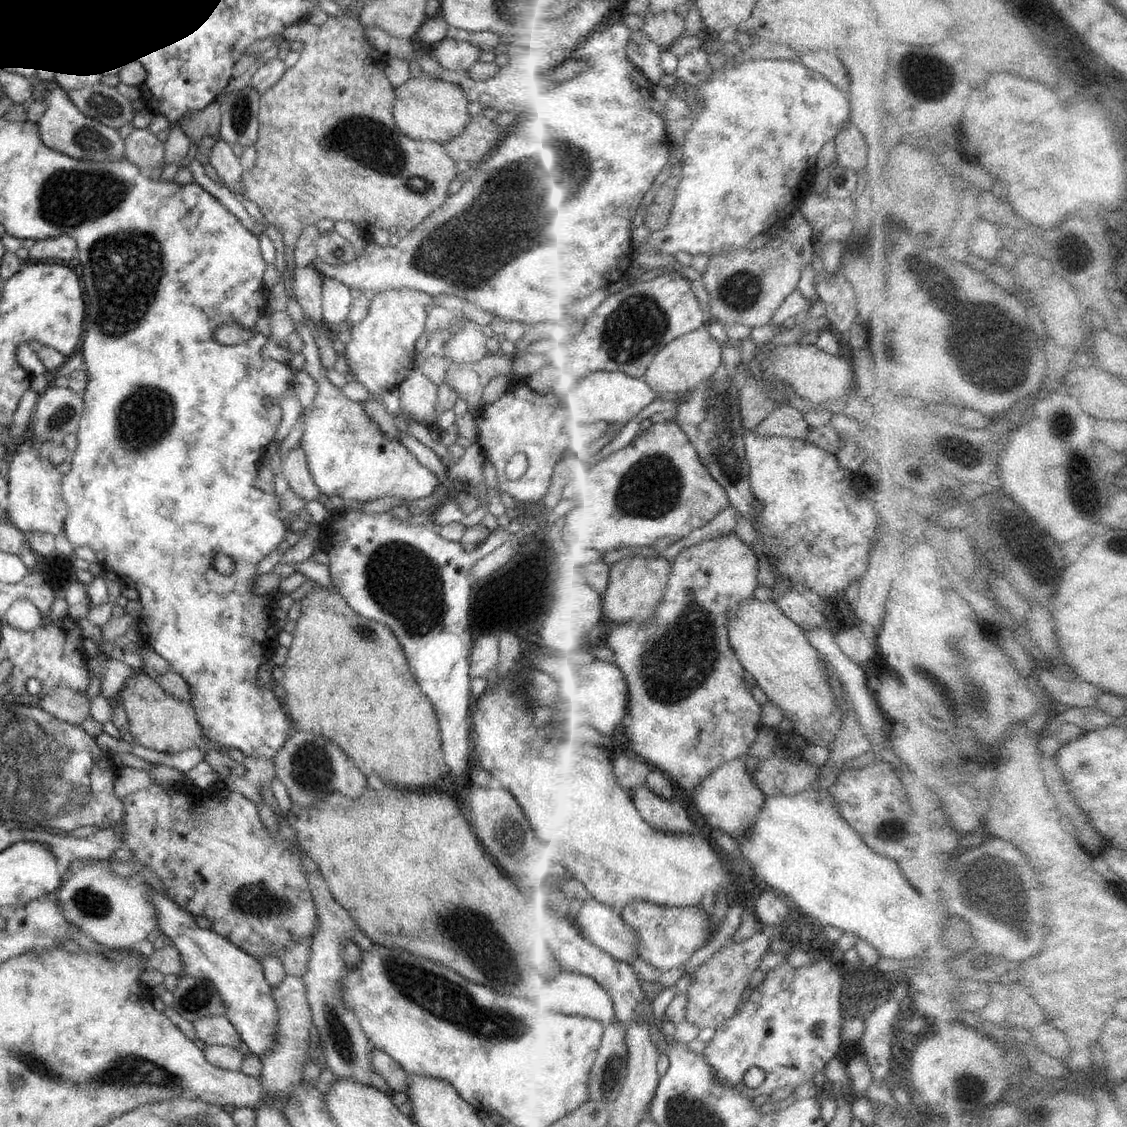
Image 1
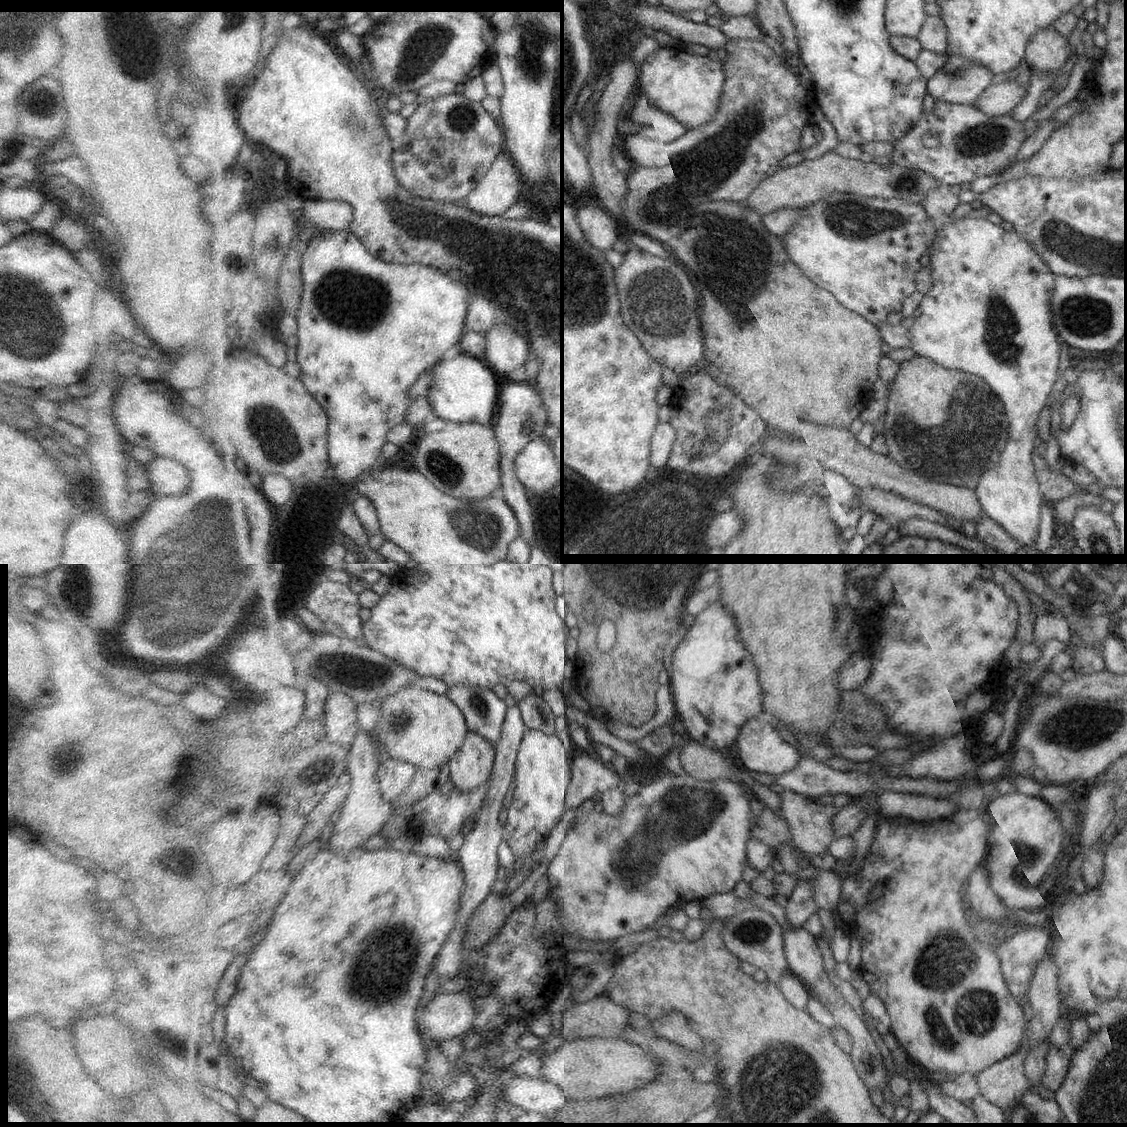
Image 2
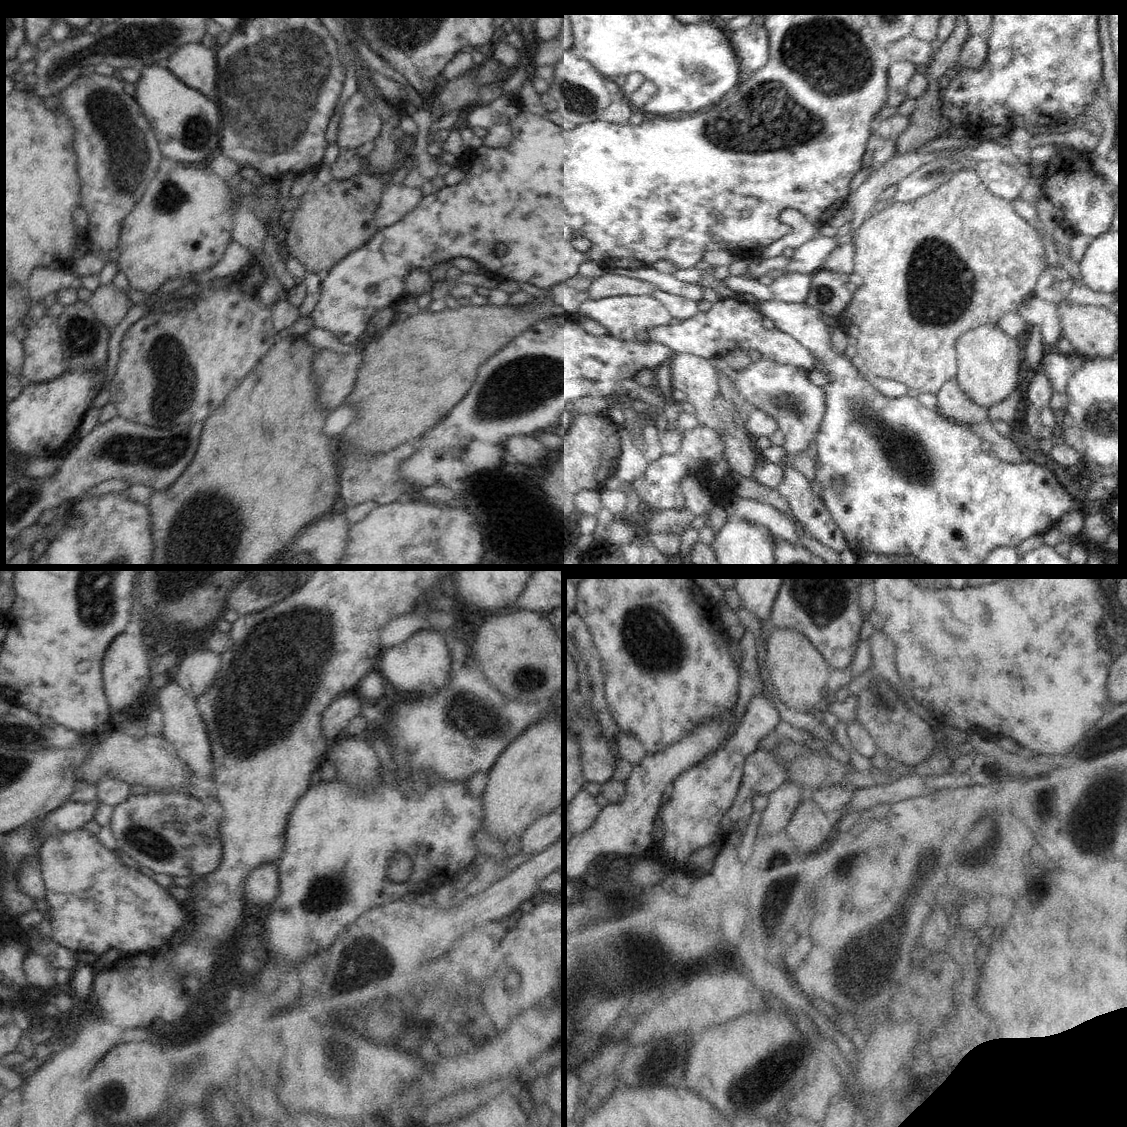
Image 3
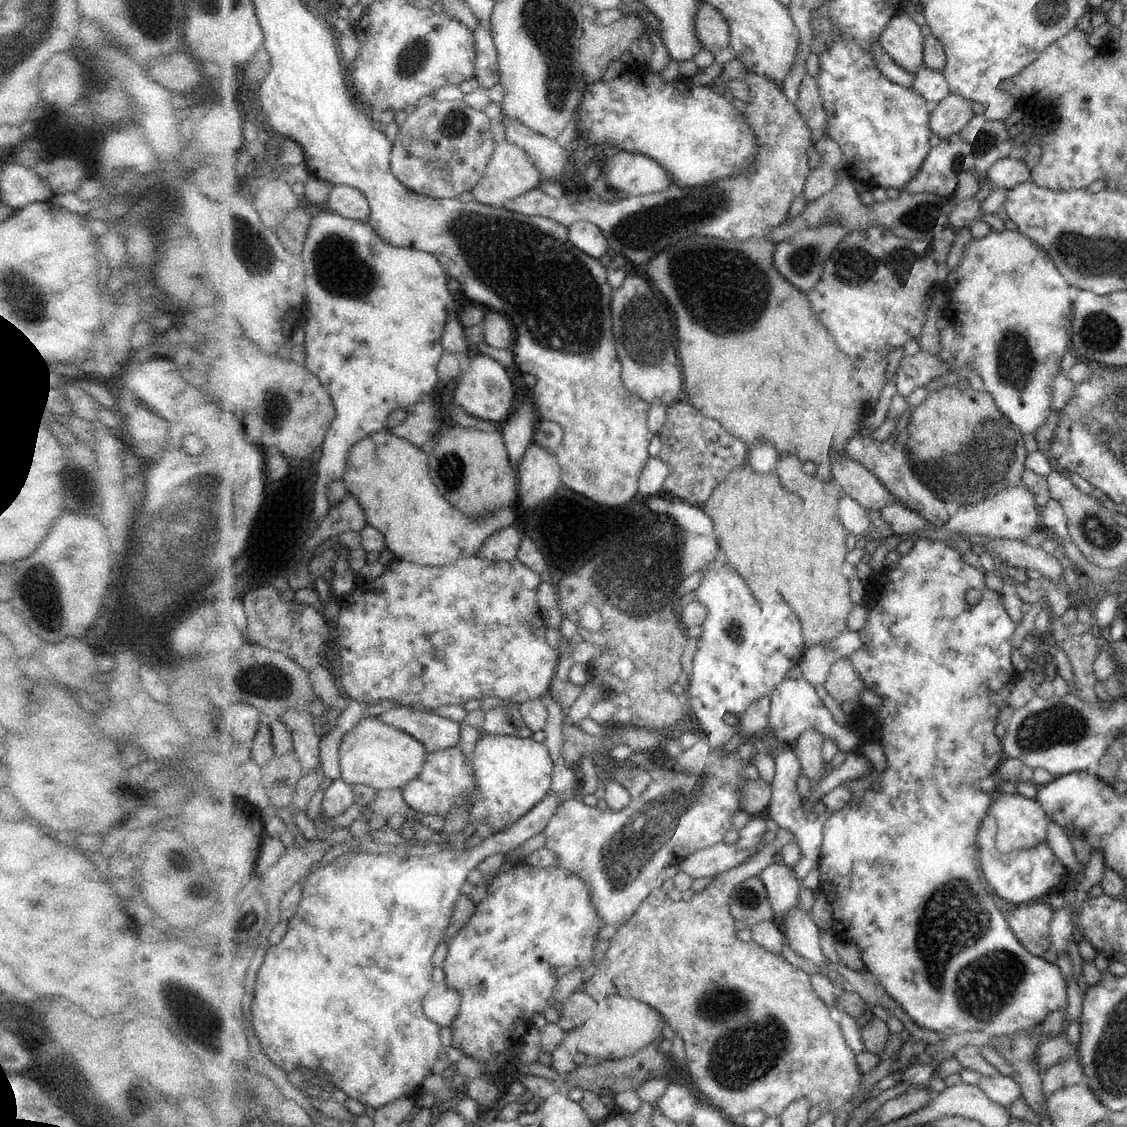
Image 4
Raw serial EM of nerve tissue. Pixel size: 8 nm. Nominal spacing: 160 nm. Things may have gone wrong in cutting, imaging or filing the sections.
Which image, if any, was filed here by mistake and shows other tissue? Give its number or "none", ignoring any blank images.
none

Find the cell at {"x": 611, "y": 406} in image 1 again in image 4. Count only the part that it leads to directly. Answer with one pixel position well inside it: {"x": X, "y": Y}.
{"x": 515, "y": 773}

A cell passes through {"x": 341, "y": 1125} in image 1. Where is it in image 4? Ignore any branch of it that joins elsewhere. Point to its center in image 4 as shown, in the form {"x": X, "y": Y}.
{"x": 764, "y": 34}

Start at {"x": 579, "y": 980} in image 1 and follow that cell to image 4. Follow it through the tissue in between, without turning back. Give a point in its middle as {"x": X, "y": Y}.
{"x": 630, "y": 173}

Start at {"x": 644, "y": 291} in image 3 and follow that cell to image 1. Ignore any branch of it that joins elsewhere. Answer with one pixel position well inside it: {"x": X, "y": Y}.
{"x": 294, "y": 471}

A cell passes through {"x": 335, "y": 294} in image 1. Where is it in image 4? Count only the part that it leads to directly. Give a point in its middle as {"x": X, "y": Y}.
{"x": 784, "y": 887}

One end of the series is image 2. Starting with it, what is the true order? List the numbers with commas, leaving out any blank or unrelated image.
2, 4, 3, 1

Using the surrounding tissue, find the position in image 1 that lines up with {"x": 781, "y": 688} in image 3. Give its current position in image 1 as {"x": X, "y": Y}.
{"x": 706, "y": 381}

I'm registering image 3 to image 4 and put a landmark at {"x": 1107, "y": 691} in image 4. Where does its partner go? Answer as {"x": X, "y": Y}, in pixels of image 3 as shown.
{"x": 521, "y": 47}

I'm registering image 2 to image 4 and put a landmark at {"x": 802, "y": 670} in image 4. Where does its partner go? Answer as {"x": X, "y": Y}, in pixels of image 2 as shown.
{"x": 767, "y": 705}

